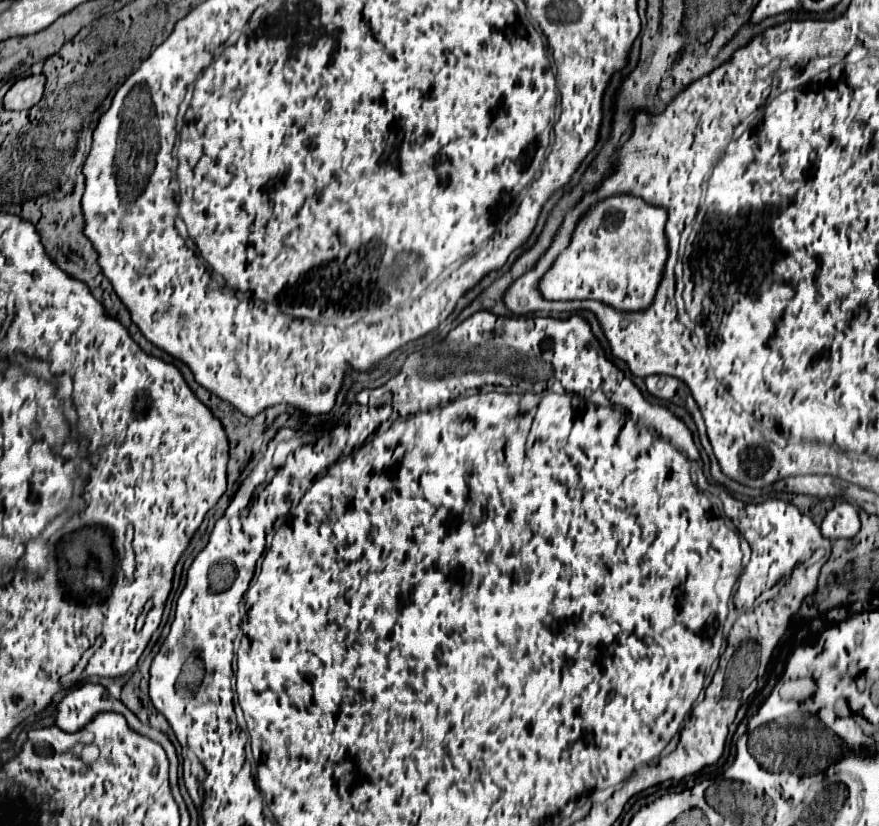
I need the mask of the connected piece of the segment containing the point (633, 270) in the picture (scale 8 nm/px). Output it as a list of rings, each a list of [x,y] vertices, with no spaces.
[[[618,195],[590,209],[578,223],[568,249],[544,275],[540,291],[546,299],[596,299],[616,309],[646,309],[662,277],[668,249],[664,239],[666,211],[646,205],[638,197]]]

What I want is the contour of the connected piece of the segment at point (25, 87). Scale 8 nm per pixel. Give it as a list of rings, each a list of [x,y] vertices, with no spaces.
[[[42,73],[18,79],[10,87],[10,91],[4,95],[2,103],[6,105],[6,109],[12,109],[12,111],[30,109],[30,107],[34,107],[42,99],[44,85],[46,85],[46,77]]]

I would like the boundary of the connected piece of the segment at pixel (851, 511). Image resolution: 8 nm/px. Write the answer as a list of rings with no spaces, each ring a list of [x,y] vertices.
[[[842,501],[842,503],[836,503],[824,517],[822,525],[822,535],[836,541],[840,537],[846,537],[846,539],[852,539],[858,531],[860,531],[860,519],[858,519],[858,509],[848,503],[848,501]]]

